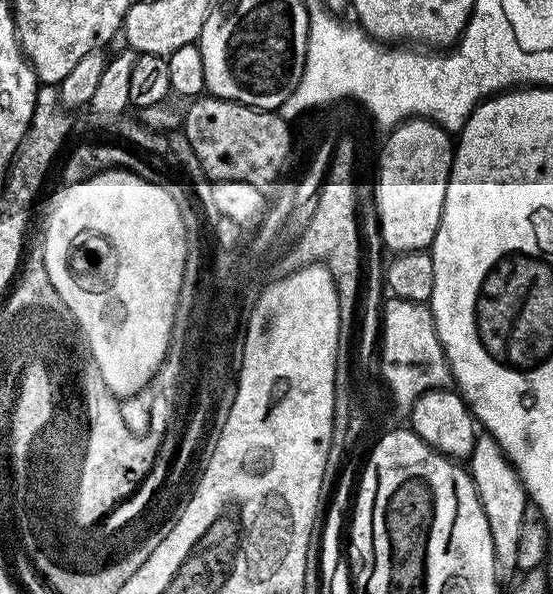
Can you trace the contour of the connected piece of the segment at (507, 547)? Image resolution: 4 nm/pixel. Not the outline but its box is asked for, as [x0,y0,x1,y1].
[467,433,527,565]

